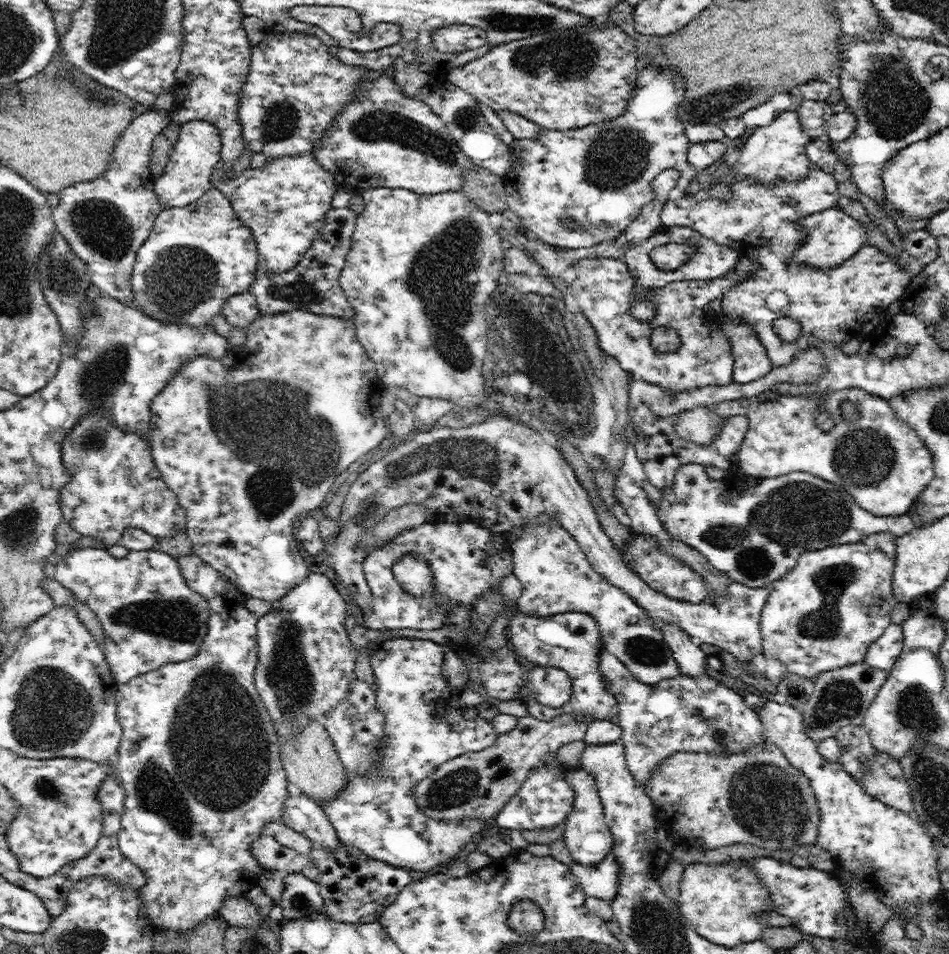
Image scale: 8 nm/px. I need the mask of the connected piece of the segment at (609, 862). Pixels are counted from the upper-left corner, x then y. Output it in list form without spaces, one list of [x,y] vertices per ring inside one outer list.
[[[608,853],[597,865],[582,865],[576,861],[569,864],[571,873],[586,895],[600,897],[612,902],[618,888],[620,863],[616,855]]]

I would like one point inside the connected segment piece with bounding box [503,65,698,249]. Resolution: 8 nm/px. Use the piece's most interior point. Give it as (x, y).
(600, 176)

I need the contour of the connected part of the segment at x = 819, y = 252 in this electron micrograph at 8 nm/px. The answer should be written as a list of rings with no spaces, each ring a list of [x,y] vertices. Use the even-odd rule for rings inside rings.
[[[838,205],[806,216],[806,218],[800,220],[800,223],[804,225],[808,238],[802,246],[798,246],[798,250],[794,252],[792,259],[794,259],[794,263],[808,267],[833,269],[854,256],[868,239],[868,225],[862,224],[845,214]]]

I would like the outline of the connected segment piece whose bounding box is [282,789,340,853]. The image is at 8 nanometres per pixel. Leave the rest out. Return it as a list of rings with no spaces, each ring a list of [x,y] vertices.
[[[291,789],[282,815],[285,825],[302,834],[312,843],[324,846],[332,853],[340,848],[340,840],[326,813],[312,798]]]

